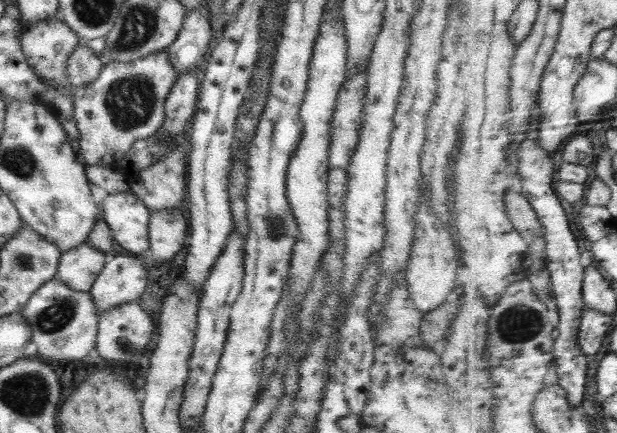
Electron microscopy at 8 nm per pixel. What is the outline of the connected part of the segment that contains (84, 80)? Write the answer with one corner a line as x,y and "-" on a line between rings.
81,41
69,54
65,76
74,88
84,87
99,76
103,67
97,54

